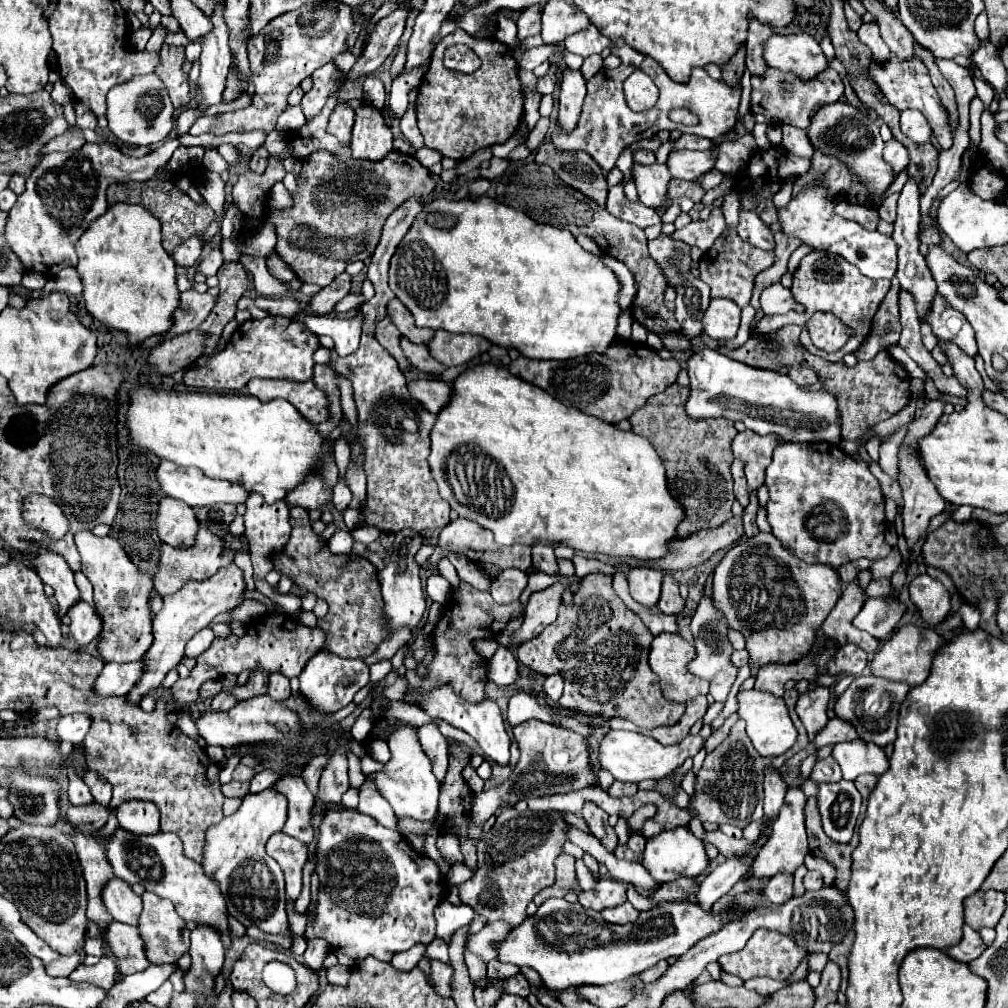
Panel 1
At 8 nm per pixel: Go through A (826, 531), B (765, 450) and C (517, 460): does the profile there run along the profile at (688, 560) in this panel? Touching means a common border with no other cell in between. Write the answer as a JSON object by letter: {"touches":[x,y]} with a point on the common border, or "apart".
{"A":"apart","B":"apart","C":{"touches":[662,556]}}

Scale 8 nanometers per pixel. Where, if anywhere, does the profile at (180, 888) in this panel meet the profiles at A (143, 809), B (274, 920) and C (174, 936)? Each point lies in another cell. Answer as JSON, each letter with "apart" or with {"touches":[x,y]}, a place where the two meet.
{"A":{"touches":[137,833]},"B":{"touches":[218,886]},"C":{"touches":[170,901]}}

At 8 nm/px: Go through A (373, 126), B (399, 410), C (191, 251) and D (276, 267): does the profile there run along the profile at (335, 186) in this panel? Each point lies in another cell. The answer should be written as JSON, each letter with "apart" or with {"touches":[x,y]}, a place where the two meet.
{"A":{"touches":[371,159]},"B":{"touches":[389,216]},"C":"apart","D":{"touches":[286,263]}}

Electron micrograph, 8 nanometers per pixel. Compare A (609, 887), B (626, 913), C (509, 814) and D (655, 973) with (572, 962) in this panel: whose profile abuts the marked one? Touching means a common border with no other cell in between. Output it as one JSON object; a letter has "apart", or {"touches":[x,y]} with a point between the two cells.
{"A":{"touches":[587,907]},"B":{"touches":[617,923]},"C":{"touches":[521,921]},"D":{"touches":[652,966]}}

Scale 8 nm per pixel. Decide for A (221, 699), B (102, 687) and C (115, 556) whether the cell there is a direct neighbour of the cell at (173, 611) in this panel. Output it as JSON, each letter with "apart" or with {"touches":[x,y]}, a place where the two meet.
{"A":"apart","B":{"touches":[138,678]},"C":{"touches":[152,638]}}

